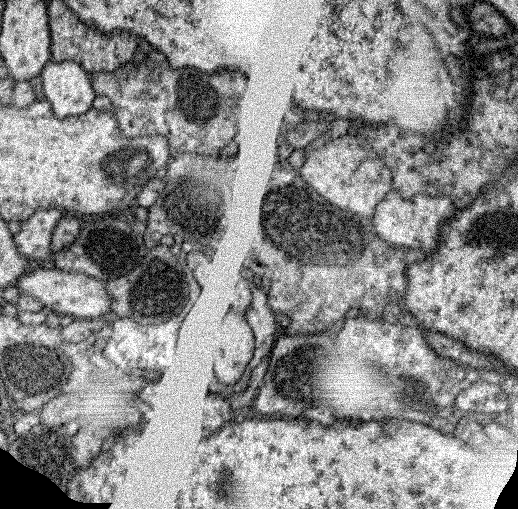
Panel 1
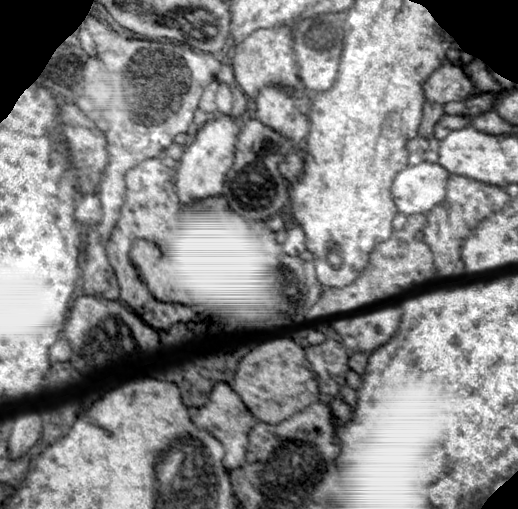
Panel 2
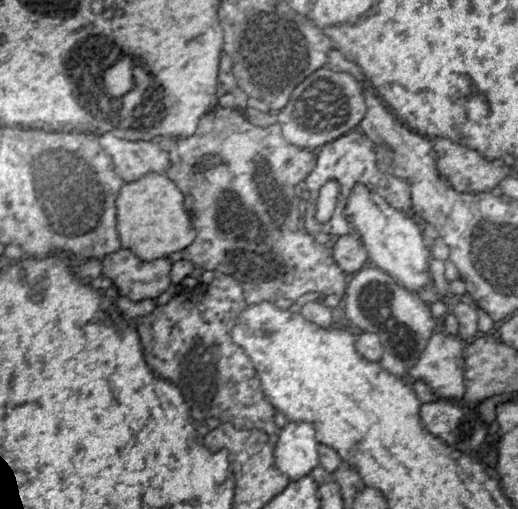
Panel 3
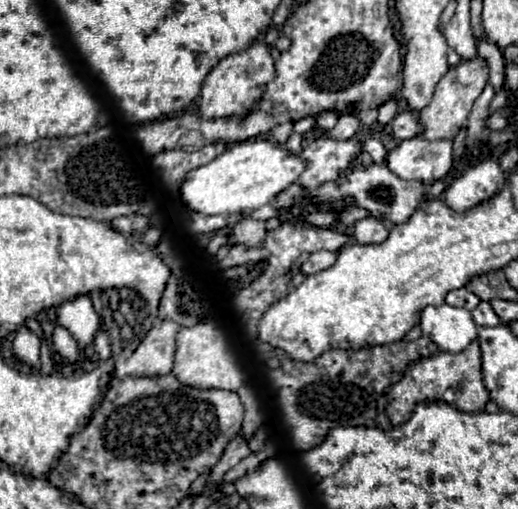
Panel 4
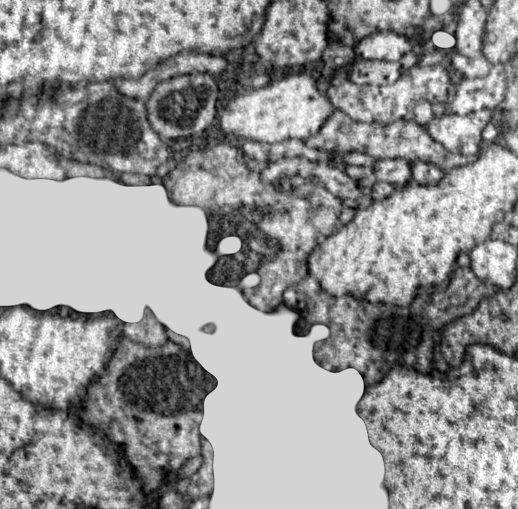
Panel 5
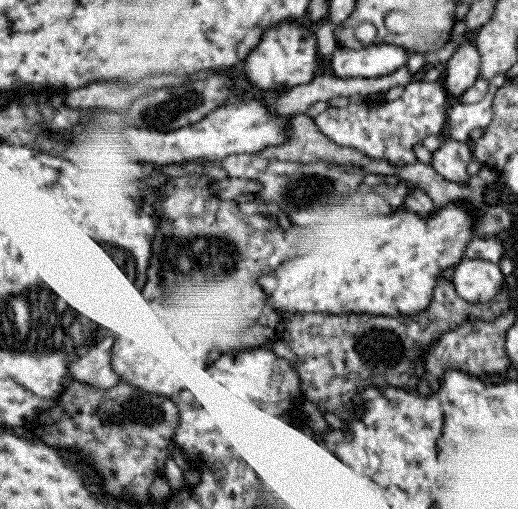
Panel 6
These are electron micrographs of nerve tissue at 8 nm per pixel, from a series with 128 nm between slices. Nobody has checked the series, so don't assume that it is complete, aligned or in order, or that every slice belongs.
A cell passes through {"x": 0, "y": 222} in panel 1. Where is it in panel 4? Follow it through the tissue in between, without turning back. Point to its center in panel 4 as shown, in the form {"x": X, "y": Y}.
{"x": 448, "y": 112}

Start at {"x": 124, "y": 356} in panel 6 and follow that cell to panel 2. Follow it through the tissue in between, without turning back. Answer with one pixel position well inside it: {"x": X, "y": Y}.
{"x": 276, "y": 380}

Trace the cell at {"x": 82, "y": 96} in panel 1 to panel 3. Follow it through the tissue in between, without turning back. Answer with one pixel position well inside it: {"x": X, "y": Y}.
{"x": 296, "y": 454}

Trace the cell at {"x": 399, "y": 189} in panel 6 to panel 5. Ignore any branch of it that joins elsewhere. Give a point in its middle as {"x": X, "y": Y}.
{"x": 398, "y": 172}

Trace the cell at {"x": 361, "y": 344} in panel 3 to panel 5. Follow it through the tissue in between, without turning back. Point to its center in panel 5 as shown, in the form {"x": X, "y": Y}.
{"x": 426, "y": 174}

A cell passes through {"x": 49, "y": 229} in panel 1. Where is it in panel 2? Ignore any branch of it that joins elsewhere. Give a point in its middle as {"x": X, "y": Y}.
{"x": 274, "y": 106}

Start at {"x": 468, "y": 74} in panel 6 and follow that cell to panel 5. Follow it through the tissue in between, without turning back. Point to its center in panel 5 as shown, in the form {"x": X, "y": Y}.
{"x": 471, "y": 18}

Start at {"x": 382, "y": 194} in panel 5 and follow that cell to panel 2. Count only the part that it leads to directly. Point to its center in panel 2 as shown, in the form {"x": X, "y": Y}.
{"x": 295, "y": 243}

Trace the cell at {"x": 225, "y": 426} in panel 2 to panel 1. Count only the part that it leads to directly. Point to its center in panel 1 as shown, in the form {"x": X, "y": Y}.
{"x": 414, "y": 223}

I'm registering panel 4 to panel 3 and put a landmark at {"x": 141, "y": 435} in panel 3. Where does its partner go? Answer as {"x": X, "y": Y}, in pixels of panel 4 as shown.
{"x": 354, "y": 475}

